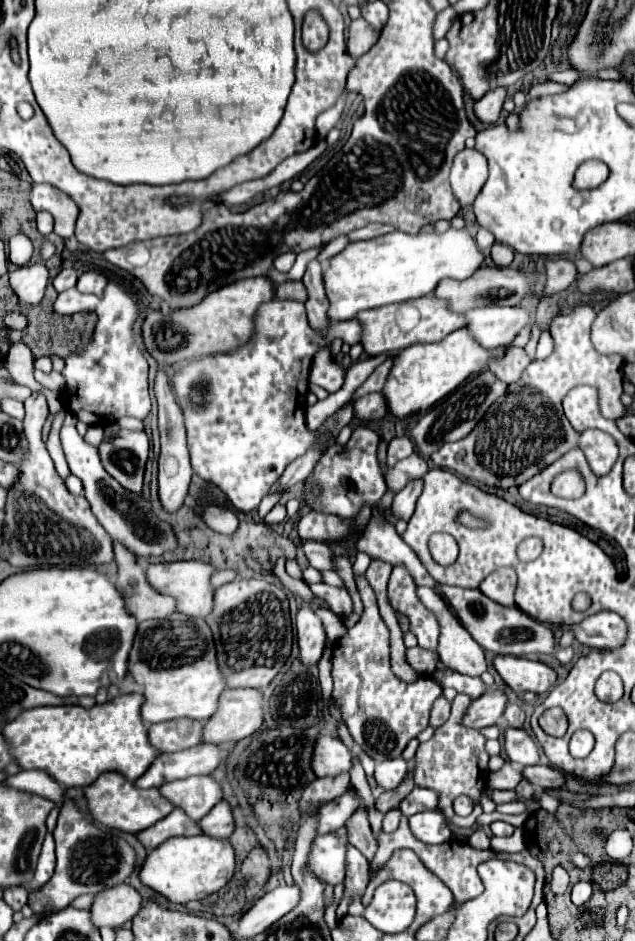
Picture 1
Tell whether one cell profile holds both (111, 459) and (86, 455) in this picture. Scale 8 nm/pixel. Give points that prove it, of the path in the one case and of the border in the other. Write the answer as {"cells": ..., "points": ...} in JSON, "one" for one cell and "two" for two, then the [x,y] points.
{"cells":"two","points":[[98,448],[104,470],[126,490],[142,495]]}

